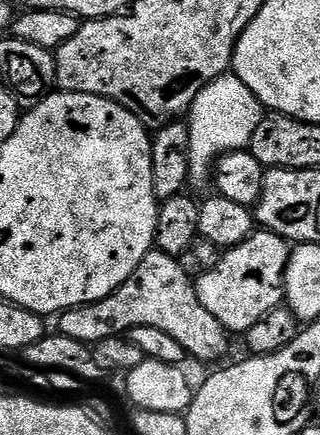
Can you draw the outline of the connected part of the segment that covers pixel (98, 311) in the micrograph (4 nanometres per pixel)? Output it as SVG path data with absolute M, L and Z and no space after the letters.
M158 251L147 253L145 259L141 259L141 263L137 263L137 271L133 271L133 275L129 275L129 279L125 279L125 283L121 283L121 287L117 287L117 291L113 295L92 305L83 305L80 309L67 309L58 314L57 321L59 321L58 332L62 336L77 339L82 345L88 347L93 347L101 339L126 335L130 329L138 325L157 327L160 331L173 335L173 339L177 339L177 343L181 343L184 354L188 358L196 357L199 361L220 360L219 362L222 362L224 360L222 357L227 353L227 340L229 340L229 334L223 325L217 323L217 319L213 319L213 315L209 315L209 311L205 311L205 307L201 307L201 299L195 290L193 278L185 275L185 271L181 271L176 258Z

